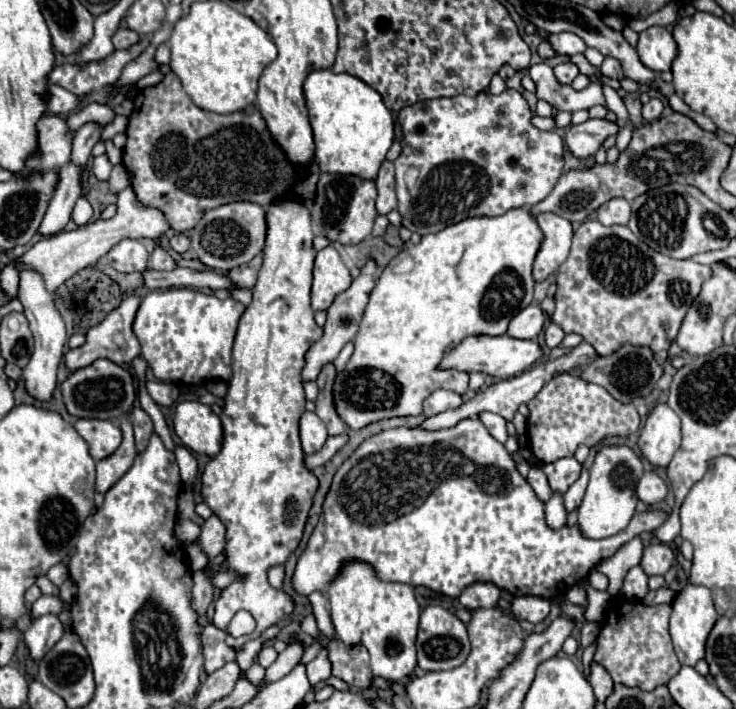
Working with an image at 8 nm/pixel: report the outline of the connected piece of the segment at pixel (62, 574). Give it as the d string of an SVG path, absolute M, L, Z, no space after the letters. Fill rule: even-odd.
M56 564L56 566L52 566L50 570L48 570L48 580L54 584L54 586L60 586L66 578L68 578L68 568L64 566L64 564Z

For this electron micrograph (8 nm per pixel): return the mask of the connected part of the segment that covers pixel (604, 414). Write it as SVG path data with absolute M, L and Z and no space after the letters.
M556 374L538 394L528 402L528 444L532 454L550 464L564 456L574 456L580 444L592 448L604 438L630 436L640 430L640 416L632 404L620 404L602 386L580 380L572 374Z

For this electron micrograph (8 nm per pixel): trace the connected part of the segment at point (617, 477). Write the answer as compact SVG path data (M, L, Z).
M604 446L590 468L586 496L578 508L578 526L584 538L608 538L628 526L638 502L636 476L642 476L642 462L628 446Z

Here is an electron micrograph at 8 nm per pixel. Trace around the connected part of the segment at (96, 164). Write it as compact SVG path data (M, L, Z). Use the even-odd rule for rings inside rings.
M106 154L94 158L94 162L92 162L92 172L94 172L94 176L96 176L98 180L108 180L108 178L110 178L110 170L112 170L112 164L108 162Z

